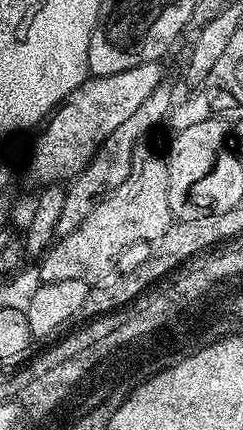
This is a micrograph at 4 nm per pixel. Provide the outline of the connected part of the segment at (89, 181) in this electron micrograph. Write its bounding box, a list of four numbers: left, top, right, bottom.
[58,82,174,237]

